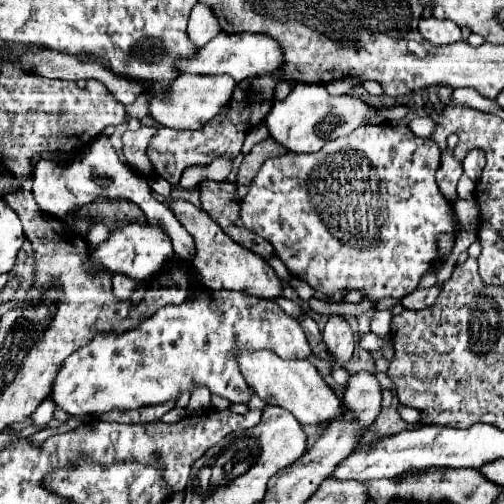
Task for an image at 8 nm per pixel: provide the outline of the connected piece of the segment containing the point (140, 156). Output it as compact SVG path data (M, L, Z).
M141 127L139 131L125 131L123 135L123 155L127 165L147 179L153 175L153 165L147 155L147 145L155 133L157 127Z

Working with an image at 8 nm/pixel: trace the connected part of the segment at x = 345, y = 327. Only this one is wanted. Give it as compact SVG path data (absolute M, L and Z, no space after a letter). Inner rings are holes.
M331 315L323 329L323 341L329 347L329 353L333 353L335 361L345 363L353 355L355 331L343 315Z

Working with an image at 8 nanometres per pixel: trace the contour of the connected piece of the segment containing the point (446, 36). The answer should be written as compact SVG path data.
M421 19L419 31L425 41L433 45L447 45L461 41L461 29L459 25L453 25L453 21L441 21L441 19Z

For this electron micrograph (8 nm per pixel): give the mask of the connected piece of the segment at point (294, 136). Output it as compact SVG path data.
M297 83L295 89L283 99L275 101L265 123L269 135L295 153L315 153L327 141L337 139L341 135L349 135L353 129L367 125L369 117L379 117L379 109L367 105L355 95L339 95L333 97L325 91L323 85L317 83Z

